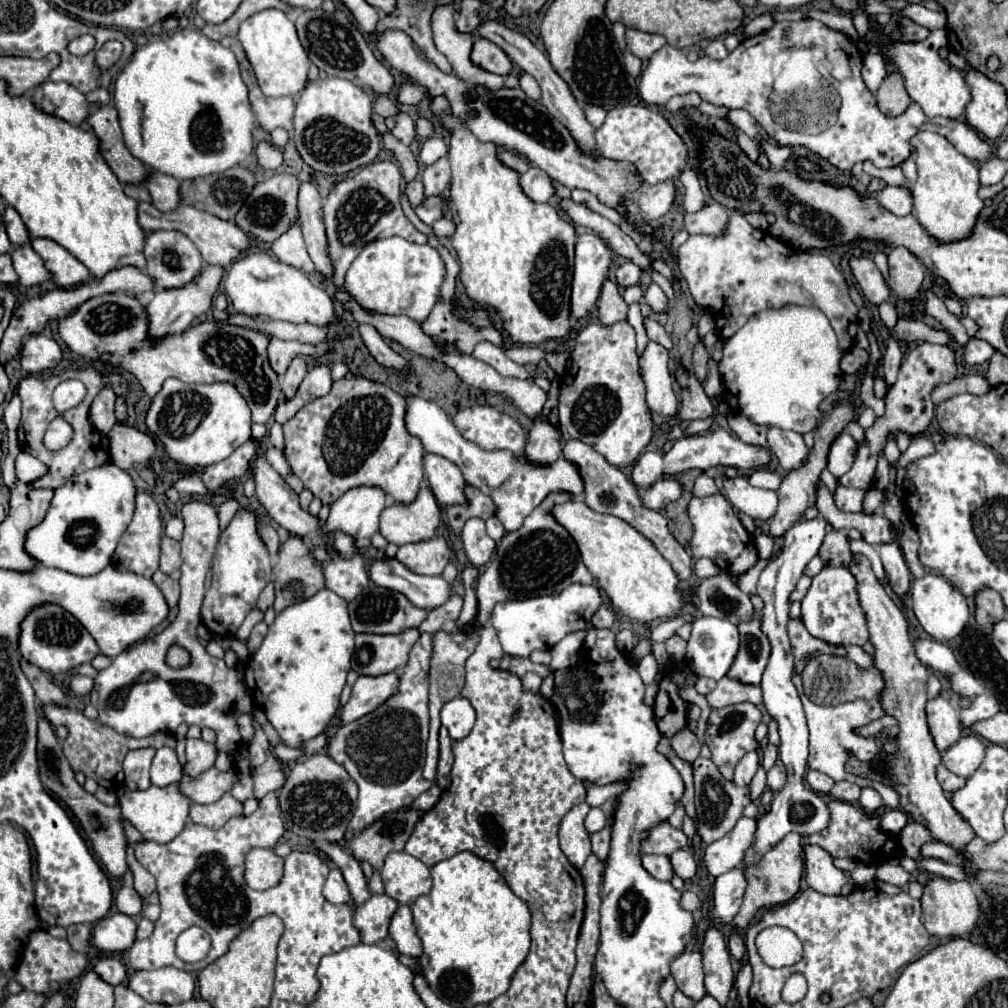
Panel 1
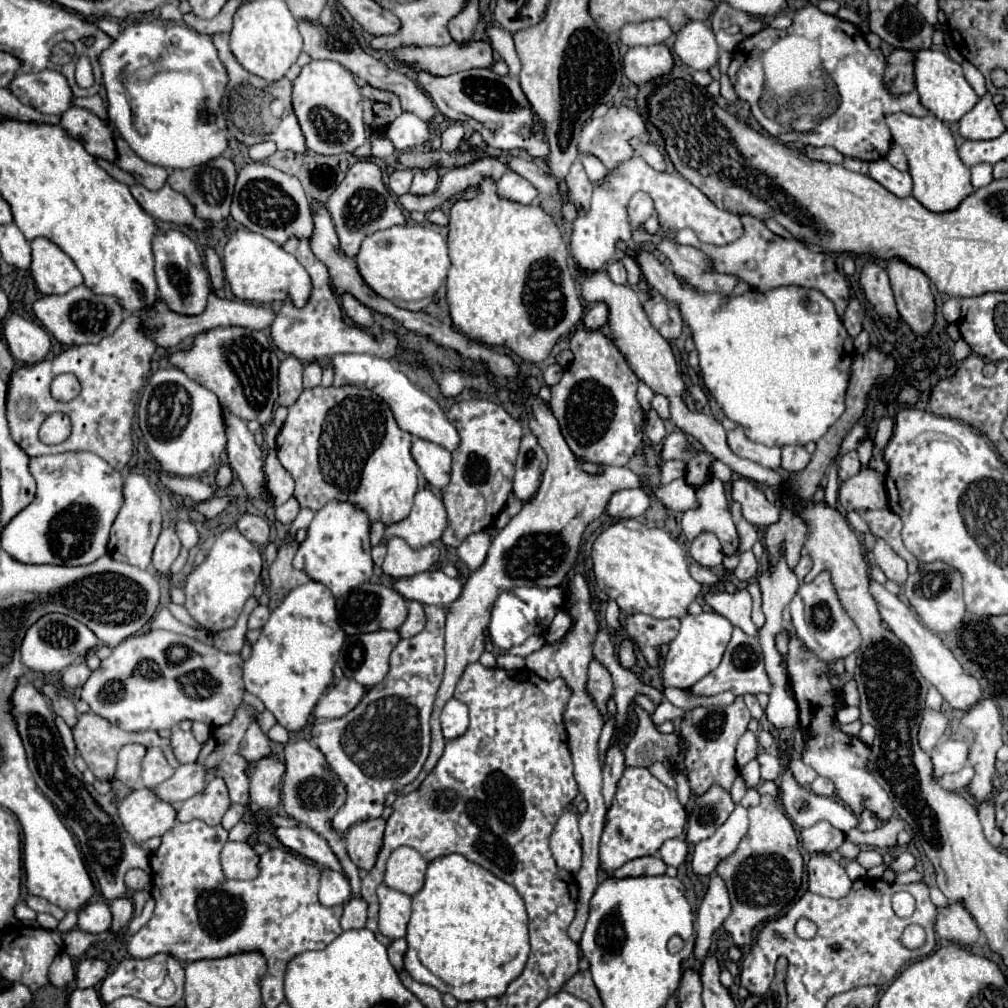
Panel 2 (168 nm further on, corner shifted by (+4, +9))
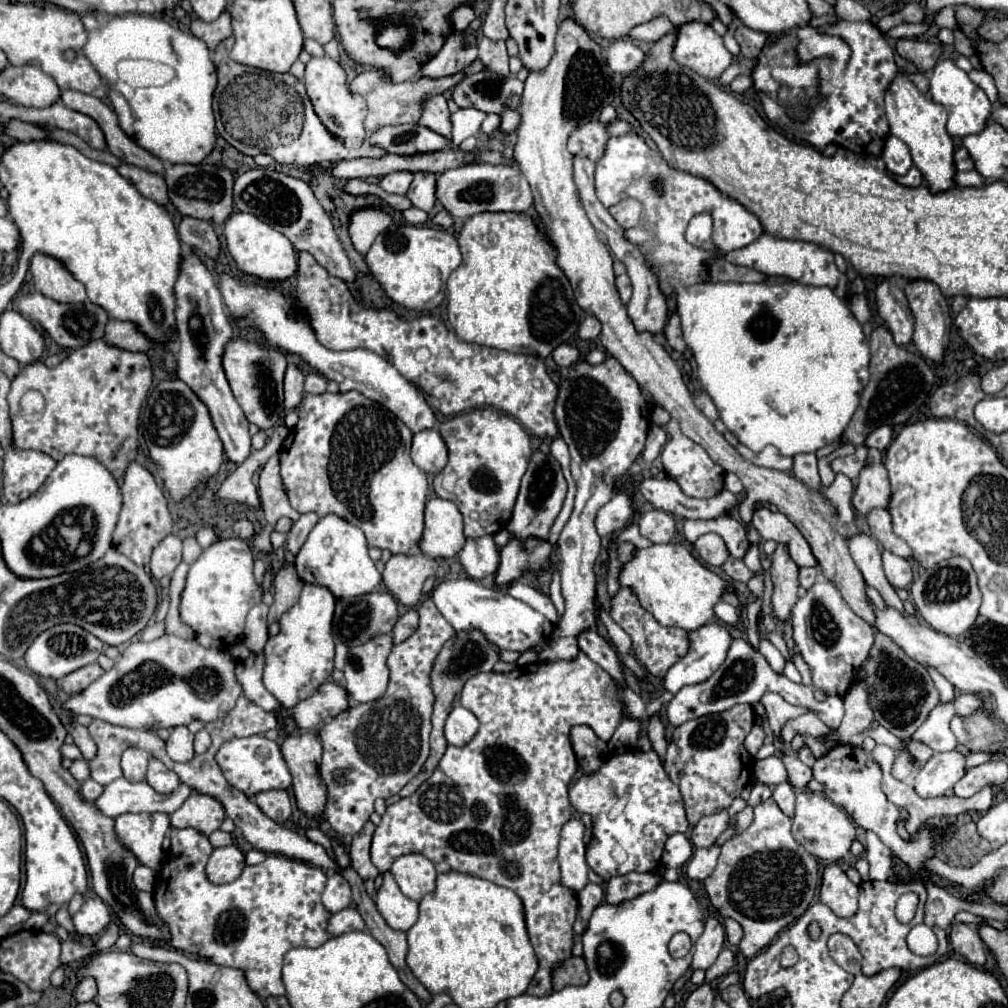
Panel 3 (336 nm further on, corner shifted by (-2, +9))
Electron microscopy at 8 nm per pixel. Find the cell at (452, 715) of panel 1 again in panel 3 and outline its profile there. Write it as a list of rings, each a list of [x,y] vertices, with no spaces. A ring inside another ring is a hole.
[[[456,705],[448,719],[446,719],[446,725],[444,725],[444,735],[446,735],[446,741],[450,745],[456,745],[456,747],[462,747],[466,745],[478,731],[478,719],[472,711],[468,711],[466,707],[462,705]]]

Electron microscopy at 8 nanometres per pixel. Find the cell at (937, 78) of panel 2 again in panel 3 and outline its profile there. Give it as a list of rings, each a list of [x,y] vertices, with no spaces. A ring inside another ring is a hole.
[[[942,59],[934,67],[934,71],[930,75],[930,93],[932,93],[932,99],[936,103],[940,103],[948,111],[948,133],[952,137],[964,137],[964,135],[982,131],[986,119],[990,117],[992,105],[988,101],[986,93],[980,91],[980,87],[976,83],[972,83],[972,79],[968,77],[968,73],[962,71],[950,59]]]

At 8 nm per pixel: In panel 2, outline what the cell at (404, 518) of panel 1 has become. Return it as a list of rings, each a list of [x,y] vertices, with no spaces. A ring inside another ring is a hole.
[[[420,489],[416,493],[410,515],[400,523],[388,525],[384,537],[400,537],[412,549],[420,549],[438,541],[446,525],[448,517],[442,499],[436,497],[430,489]]]

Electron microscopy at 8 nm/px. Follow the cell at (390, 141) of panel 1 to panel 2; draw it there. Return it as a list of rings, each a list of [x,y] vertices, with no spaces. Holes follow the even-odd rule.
[[[374,137],[372,139],[372,157],[376,157],[376,159],[386,159],[386,157],[390,157],[394,153],[394,147],[392,147],[392,143],[388,141],[388,137]]]

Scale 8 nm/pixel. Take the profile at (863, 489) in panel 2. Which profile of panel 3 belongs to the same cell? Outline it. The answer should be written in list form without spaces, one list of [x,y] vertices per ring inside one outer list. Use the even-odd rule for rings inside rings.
[[[878,449],[868,451],[870,465],[860,471],[858,485],[852,497],[852,505],[858,513],[866,515],[876,507],[888,507],[890,503],[890,483],[886,467],[882,465],[882,455]]]

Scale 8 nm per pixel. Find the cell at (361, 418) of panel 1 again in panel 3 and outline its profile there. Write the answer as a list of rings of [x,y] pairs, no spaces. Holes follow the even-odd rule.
[[[358,391],[348,393],[306,393],[298,407],[298,423],[288,433],[280,449],[282,479],[290,505],[298,513],[314,511],[318,517],[336,513],[360,527],[370,547],[408,553],[420,541],[424,531],[424,505],[428,499],[426,473],[410,457],[412,431],[396,419],[384,405],[364,397]]]

